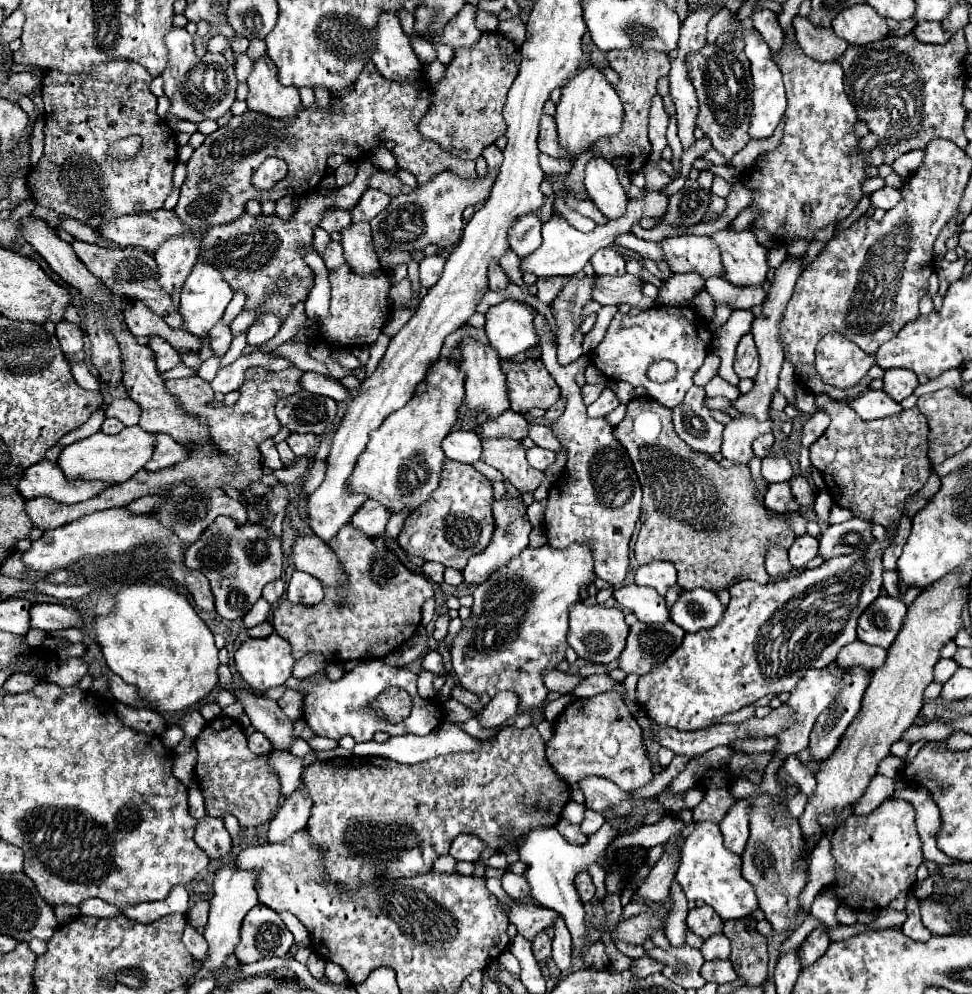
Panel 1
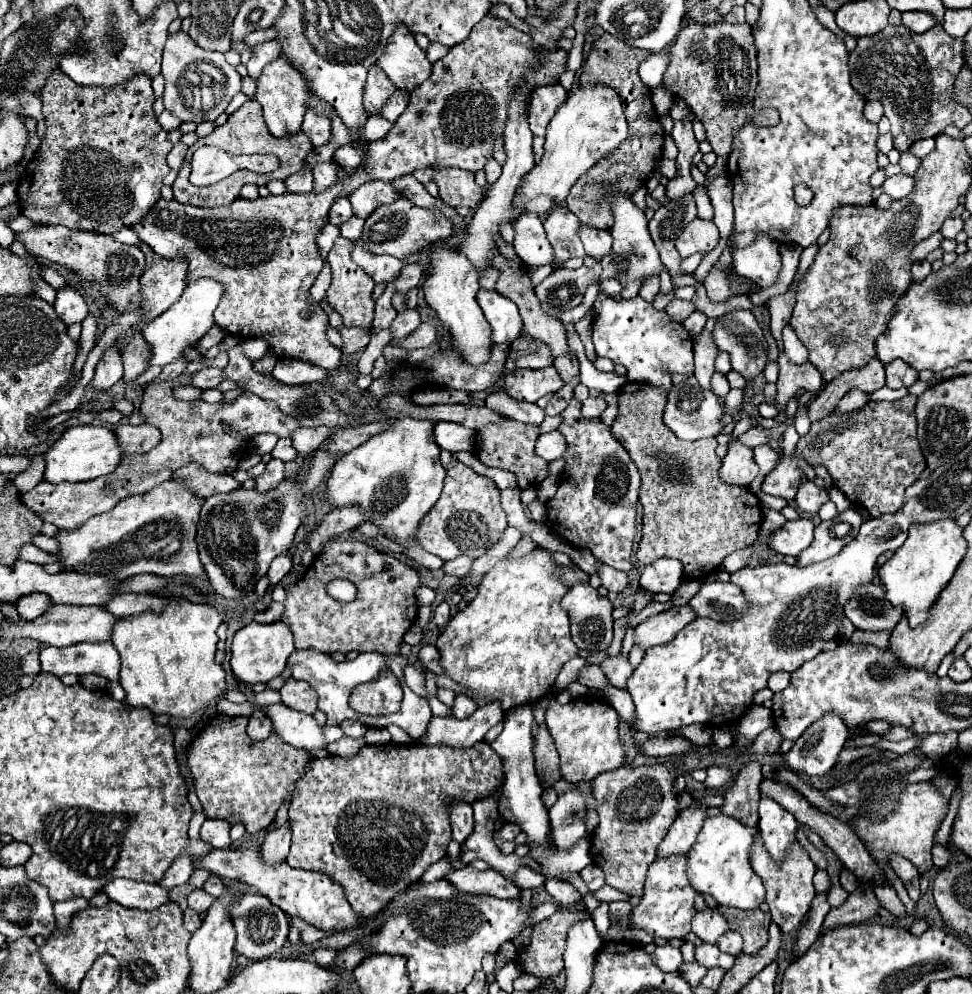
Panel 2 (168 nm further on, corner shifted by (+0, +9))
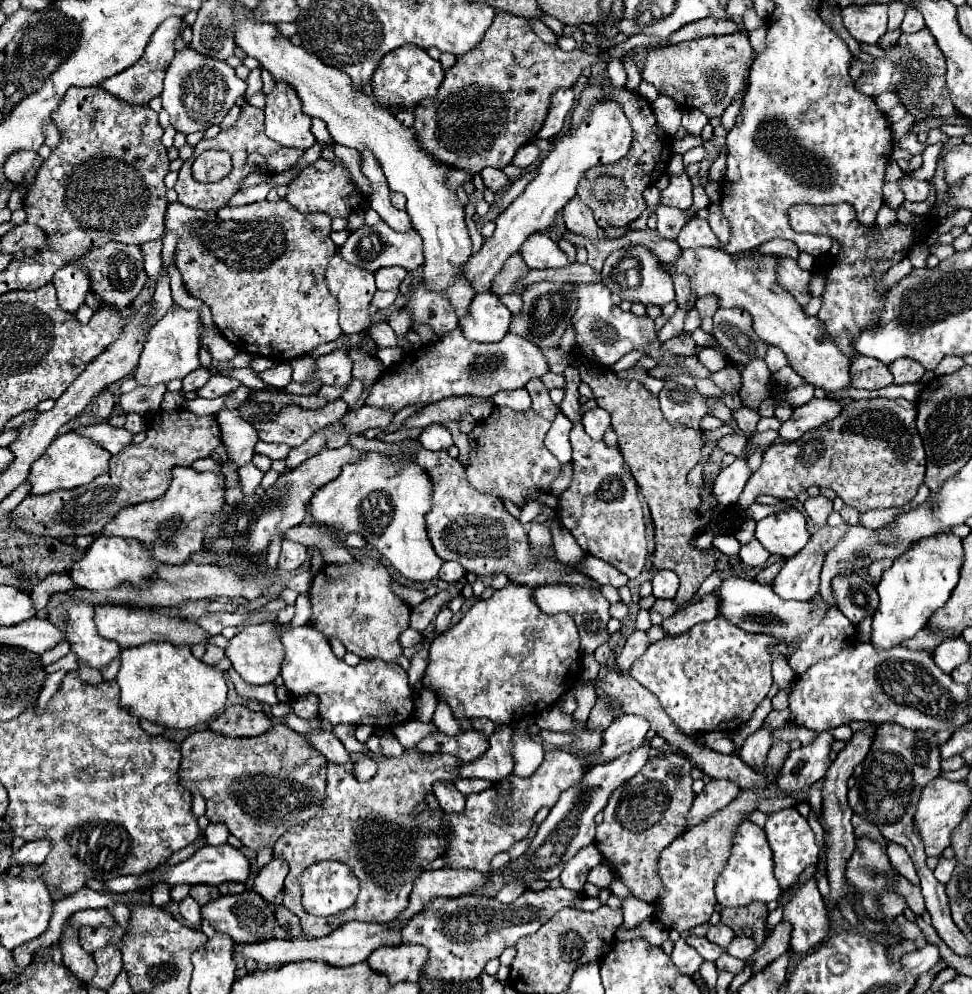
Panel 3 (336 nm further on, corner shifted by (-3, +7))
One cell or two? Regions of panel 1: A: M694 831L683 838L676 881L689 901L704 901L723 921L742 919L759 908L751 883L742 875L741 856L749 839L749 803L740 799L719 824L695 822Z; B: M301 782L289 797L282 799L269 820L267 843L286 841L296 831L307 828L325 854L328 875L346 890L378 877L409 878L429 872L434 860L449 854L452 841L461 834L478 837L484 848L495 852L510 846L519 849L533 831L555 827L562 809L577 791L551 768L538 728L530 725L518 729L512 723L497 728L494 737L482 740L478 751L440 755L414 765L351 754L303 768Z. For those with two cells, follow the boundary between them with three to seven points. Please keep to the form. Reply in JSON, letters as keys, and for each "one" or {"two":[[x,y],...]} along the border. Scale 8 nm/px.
{"A":{"two":[[719,824],[718,828],[723,845],[740,856]]},"B":{"two":[[302,784],[312,802],[310,814],[307,818],[307,827]]}}

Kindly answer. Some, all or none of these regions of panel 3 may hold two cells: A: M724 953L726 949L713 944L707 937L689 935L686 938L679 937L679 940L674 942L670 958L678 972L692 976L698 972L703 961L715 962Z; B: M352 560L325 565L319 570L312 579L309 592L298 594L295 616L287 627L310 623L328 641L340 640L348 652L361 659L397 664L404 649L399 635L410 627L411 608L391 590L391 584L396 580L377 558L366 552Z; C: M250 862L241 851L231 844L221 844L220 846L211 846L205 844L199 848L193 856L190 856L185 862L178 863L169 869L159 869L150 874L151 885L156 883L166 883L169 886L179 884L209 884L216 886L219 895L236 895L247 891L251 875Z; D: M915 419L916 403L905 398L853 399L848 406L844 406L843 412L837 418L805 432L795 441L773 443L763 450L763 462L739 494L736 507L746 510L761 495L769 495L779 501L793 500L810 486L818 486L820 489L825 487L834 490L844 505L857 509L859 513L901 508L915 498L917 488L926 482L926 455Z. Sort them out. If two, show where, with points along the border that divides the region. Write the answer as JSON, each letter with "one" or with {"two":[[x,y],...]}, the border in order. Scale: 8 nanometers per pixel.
{"A":{"two":[[684,938],[684,941],[703,960]]},"B":{"two":[[308,593],[307,596],[311,608],[310,622]]},"C":{"two":[[247,884],[238,881],[222,881],[216,887]]},"D":"one"}

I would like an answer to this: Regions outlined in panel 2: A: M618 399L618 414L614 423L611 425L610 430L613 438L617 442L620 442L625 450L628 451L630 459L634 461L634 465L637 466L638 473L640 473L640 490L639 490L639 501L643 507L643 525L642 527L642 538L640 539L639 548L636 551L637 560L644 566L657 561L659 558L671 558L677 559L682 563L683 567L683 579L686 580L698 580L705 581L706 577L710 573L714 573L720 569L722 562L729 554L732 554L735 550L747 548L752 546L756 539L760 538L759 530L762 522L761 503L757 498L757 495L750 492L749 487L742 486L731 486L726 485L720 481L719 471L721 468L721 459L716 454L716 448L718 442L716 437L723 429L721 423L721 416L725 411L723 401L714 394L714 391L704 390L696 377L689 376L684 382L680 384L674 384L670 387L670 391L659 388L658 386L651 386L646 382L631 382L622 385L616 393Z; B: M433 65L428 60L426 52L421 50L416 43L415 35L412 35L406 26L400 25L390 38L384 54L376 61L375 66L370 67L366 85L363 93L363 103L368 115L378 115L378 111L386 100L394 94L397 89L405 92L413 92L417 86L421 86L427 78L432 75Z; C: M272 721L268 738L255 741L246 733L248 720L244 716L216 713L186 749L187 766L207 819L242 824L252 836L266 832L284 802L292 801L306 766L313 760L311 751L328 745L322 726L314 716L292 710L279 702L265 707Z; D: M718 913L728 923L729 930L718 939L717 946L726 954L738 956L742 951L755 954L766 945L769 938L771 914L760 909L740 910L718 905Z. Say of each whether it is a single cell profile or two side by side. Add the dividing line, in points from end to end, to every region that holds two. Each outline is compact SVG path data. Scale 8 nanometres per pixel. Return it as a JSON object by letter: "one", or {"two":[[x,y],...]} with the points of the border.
{"A":{"two":[[667,391],[662,406],[662,420],[670,430],[681,439],[714,437]]},"B":{"two":[[376,65],[386,76],[397,88]]},"C":{"two":[[272,731],[293,747],[310,751]]},"D":{"two":[[729,930],[732,929],[742,938],[743,950]]}}

